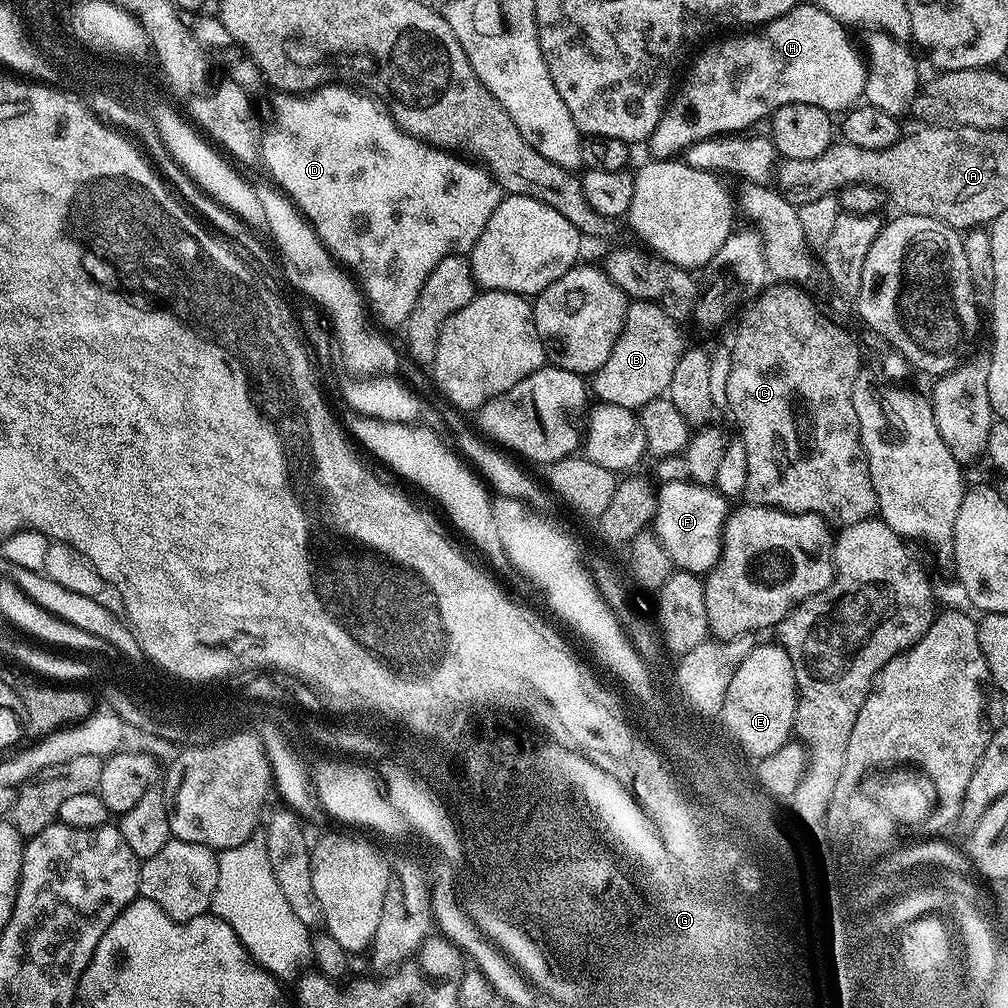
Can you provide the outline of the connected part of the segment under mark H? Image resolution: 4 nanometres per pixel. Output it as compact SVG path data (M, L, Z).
M810 2L797 3L795 8L759 30L748 30L745 36L732 34L729 40L717 39L699 49L700 57L692 64L684 85L671 97L663 119L646 141L651 159L670 160L684 149L709 136L740 134L751 129L758 118L766 118L788 103L806 103L820 107L829 114L840 114L853 107L863 97L868 78L865 57L852 45L849 29L836 21L826 10Z

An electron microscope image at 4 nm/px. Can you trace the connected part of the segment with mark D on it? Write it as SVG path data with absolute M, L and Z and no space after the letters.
M333 82L330 84L323 85L313 91L305 92L303 94L276 94L273 95L272 100L272 129L270 127L263 133L263 140L260 148L260 160L262 164L268 167L268 172L277 180L275 183L279 185L281 189L286 193L289 200L300 209L305 220L311 224L312 228L316 233L320 235L321 242L324 243L324 247L328 249L329 253L333 257L337 256L341 260L339 263L343 265L345 269L358 281L359 287L364 293L364 299L371 311L374 313L375 319L379 321L385 329L396 328L396 330L403 329L404 323L410 318L410 310L414 310L414 302L418 302L418 294L422 294L422 286L426 282L426 278L430 278L430 274L434 270L434 266L438 266L438 262L442 262L442 258L451 256L453 254L468 254L471 253L472 248L478 242L478 238L482 234L482 230L486 230L486 222L490 222L490 214L494 214L494 210L500 205L502 199L502 189L499 182L496 181L495 176L483 167L475 168L472 164L467 164L464 160L459 160L456 156L451 156L451 151L445 150L440 146L429 146L424 143L423 140L412 136L409 132L405 132L399 124L396 123L392 118L392 113L388 111L387 107L382 106L379 99L373 98L367 91L361 90L356 86L349 86L344 82Z

